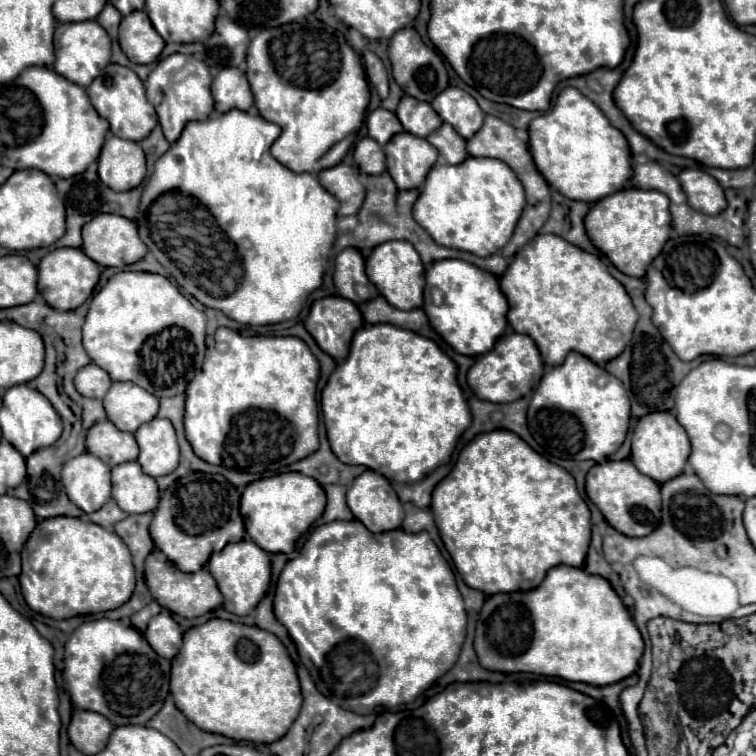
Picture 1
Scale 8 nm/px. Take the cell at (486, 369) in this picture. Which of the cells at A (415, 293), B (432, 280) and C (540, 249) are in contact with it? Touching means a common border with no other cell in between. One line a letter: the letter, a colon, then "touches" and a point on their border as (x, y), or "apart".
A: apart
B: touches (494, 344)
C: touches (533, 341)

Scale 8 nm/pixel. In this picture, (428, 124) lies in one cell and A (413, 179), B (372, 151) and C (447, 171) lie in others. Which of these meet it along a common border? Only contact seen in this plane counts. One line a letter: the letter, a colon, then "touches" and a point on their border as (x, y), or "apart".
A: touches (414, 135)
B: apart
C: apart

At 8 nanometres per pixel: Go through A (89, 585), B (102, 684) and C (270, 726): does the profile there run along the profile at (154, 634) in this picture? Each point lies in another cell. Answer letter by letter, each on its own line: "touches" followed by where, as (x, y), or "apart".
A: apart
B: touches (153, 648)
C: touches (180, 647)

